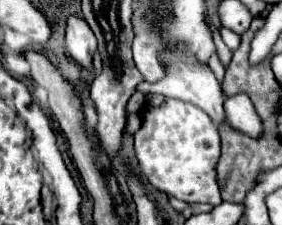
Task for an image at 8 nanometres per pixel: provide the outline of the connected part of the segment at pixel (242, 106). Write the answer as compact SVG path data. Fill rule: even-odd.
M241 93L241 95L233 95L233 97L227 97L225 99L225 113L227 113L227 119L229 123L249 135L251 139L259 139L263 135L263 123L261 123L261 117L257 115L251 99Z

